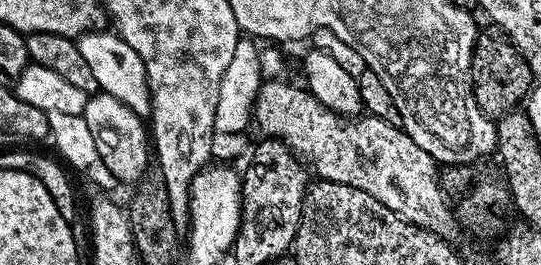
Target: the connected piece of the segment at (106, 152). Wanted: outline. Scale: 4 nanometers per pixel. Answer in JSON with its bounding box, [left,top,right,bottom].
[83,92,152,183]

